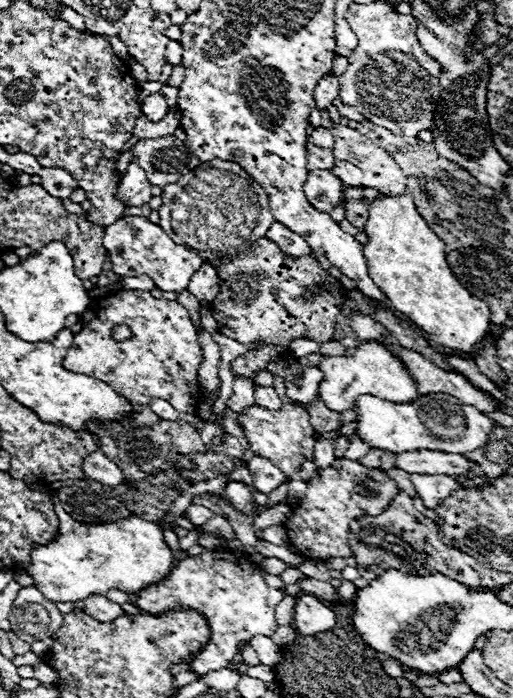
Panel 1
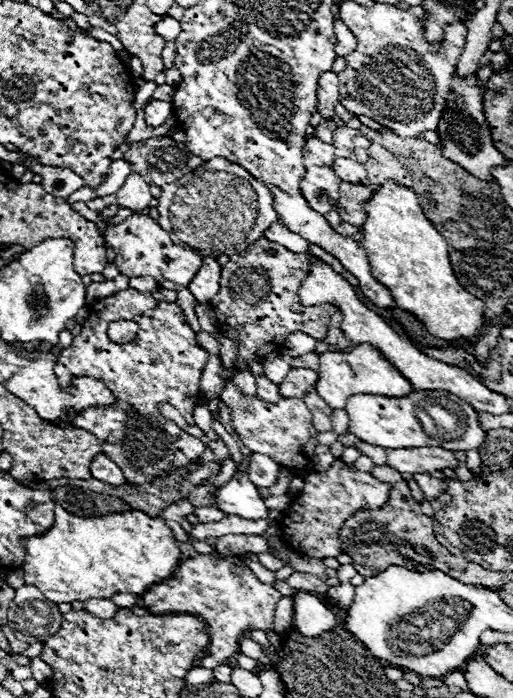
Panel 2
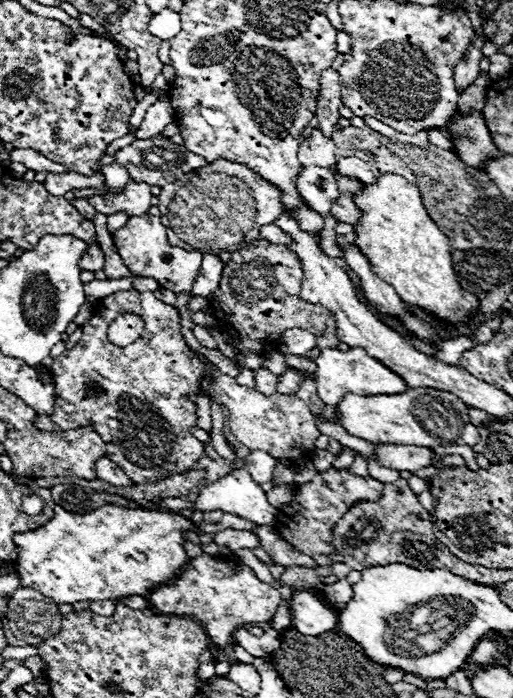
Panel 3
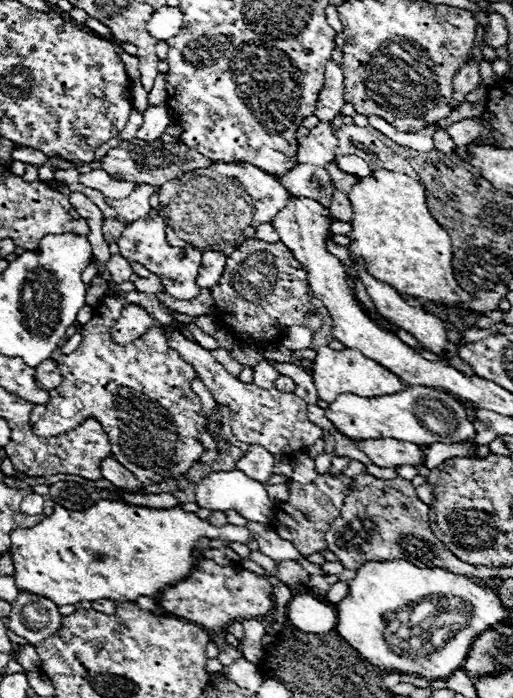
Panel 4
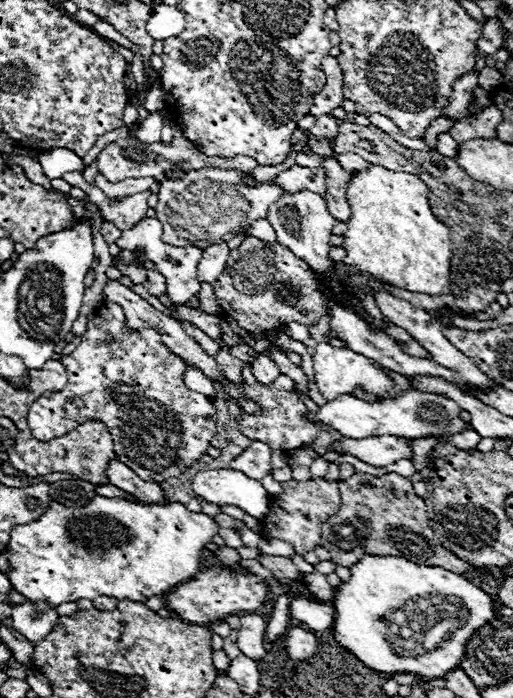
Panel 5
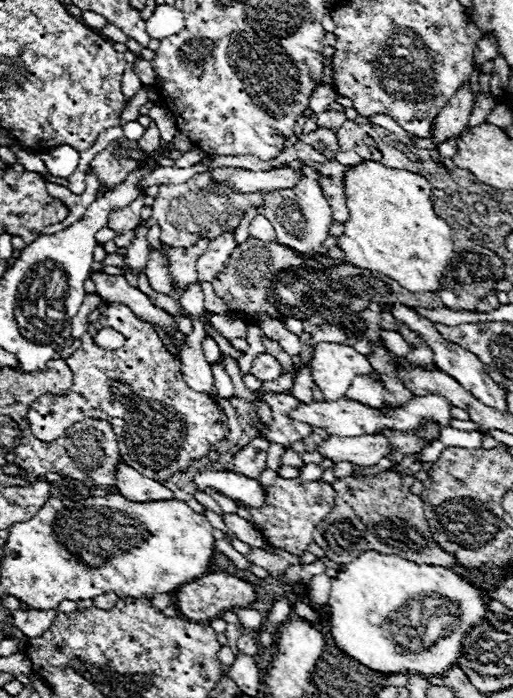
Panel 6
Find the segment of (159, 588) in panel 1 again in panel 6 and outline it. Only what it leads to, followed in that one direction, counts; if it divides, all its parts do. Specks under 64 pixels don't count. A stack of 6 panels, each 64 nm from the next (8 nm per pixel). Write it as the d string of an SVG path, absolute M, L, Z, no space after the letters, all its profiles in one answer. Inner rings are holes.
M208 572L208 576L200 576L200 580L192 580L192 584L184 584L174 592L174 606L192 622L210 622L212 618L222 616L222 612L232 608L248 608L256 602L256 584L226 574L226 572Z

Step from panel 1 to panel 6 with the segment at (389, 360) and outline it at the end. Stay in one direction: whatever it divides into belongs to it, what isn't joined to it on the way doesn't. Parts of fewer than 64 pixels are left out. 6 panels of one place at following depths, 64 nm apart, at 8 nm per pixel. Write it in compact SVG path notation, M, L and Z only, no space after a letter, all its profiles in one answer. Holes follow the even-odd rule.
M320 342L314 348L312 378L326 400L342 398L356 376L372 374L372 370L368 358L358 354L352 346Z

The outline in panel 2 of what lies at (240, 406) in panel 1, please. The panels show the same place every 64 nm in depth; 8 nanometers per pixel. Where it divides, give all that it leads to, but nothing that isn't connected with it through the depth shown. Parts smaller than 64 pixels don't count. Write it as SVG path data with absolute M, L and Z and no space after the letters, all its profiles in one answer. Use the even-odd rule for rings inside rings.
M238 372L234 374L232 382L236 384L236 388L240 388L246 396L252 396L256 392L256 378L250 372Z

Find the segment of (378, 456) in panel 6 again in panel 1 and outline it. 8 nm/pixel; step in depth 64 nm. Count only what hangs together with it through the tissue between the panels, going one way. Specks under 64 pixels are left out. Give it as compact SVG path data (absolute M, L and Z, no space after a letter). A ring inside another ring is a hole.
M420 450L420 452L404 452L396 456L396 468L408 474L426 474L426 476L462 476L474 468L474 462L466 456Z

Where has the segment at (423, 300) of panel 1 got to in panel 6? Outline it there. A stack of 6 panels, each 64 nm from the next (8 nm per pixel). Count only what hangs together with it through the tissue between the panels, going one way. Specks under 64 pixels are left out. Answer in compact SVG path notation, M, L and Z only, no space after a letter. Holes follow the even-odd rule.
M366 160L364 164L346 170L344 192L350 208L350 218L344 224L346 230L338 238L338 248L344 252L344 262L388 276L410 292L440 290L440 278L444 276L446 264L454 254L452 252L454 242L452 242L452 228L432 210L430 184L420 174L412 174L408 170L392 170L382 166L380 162Z

